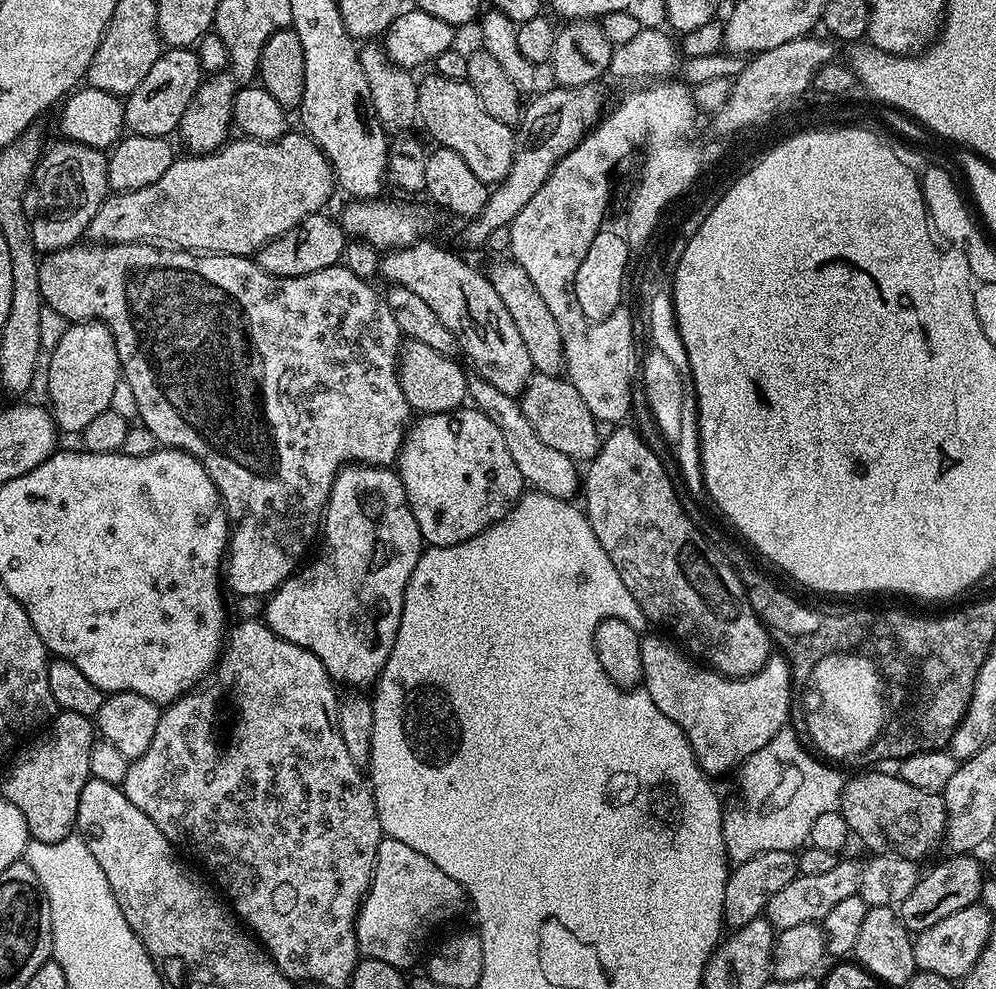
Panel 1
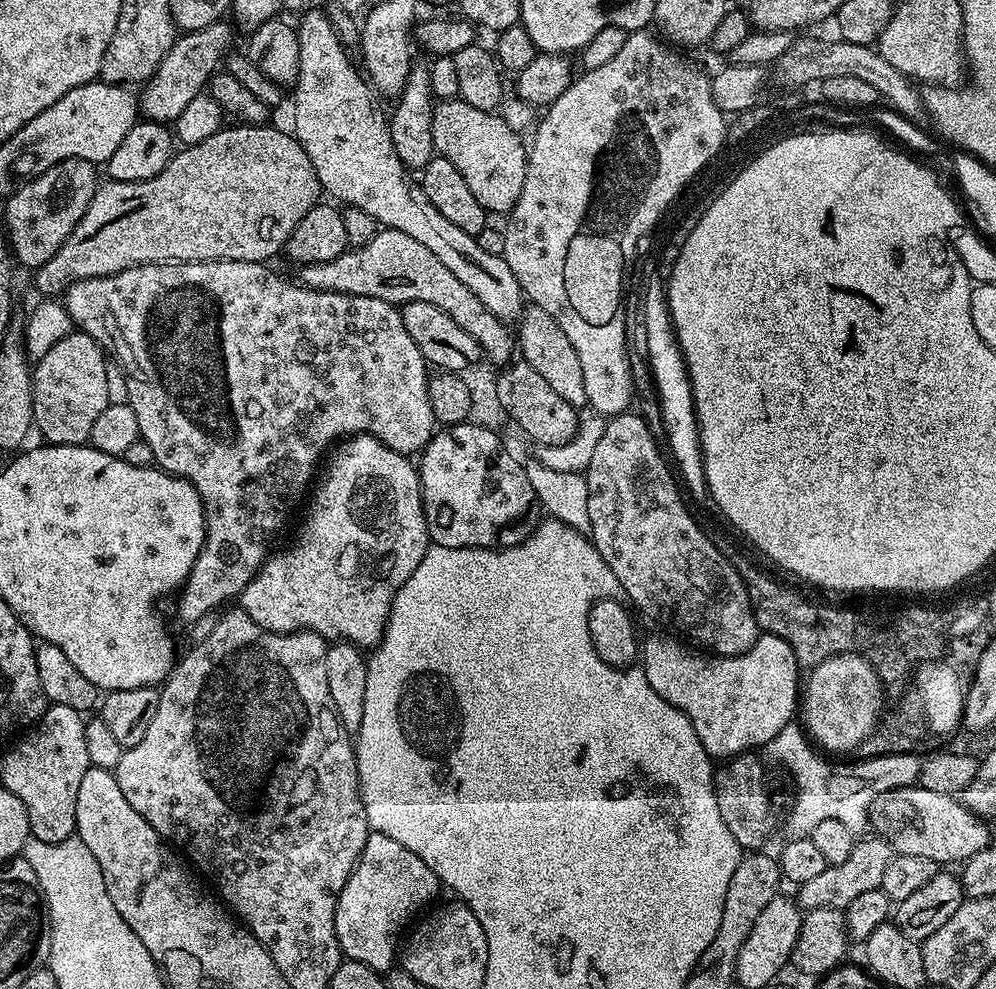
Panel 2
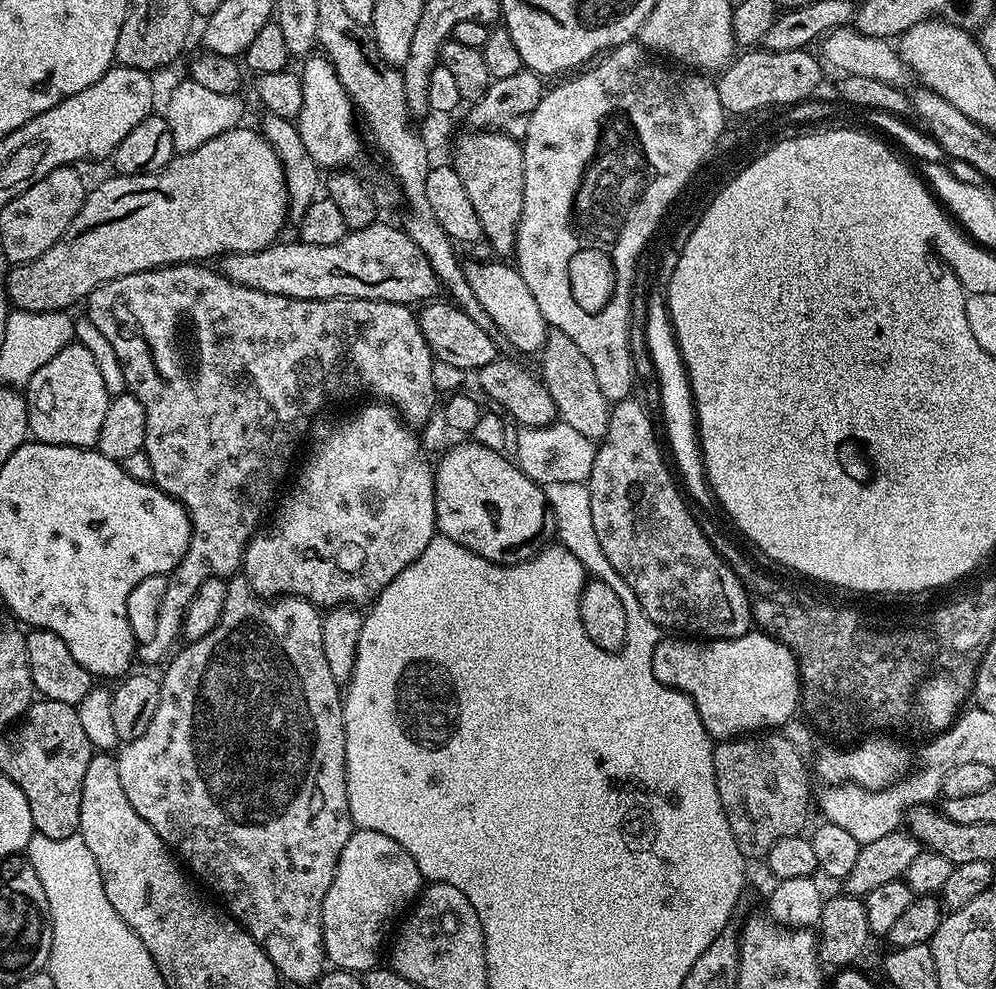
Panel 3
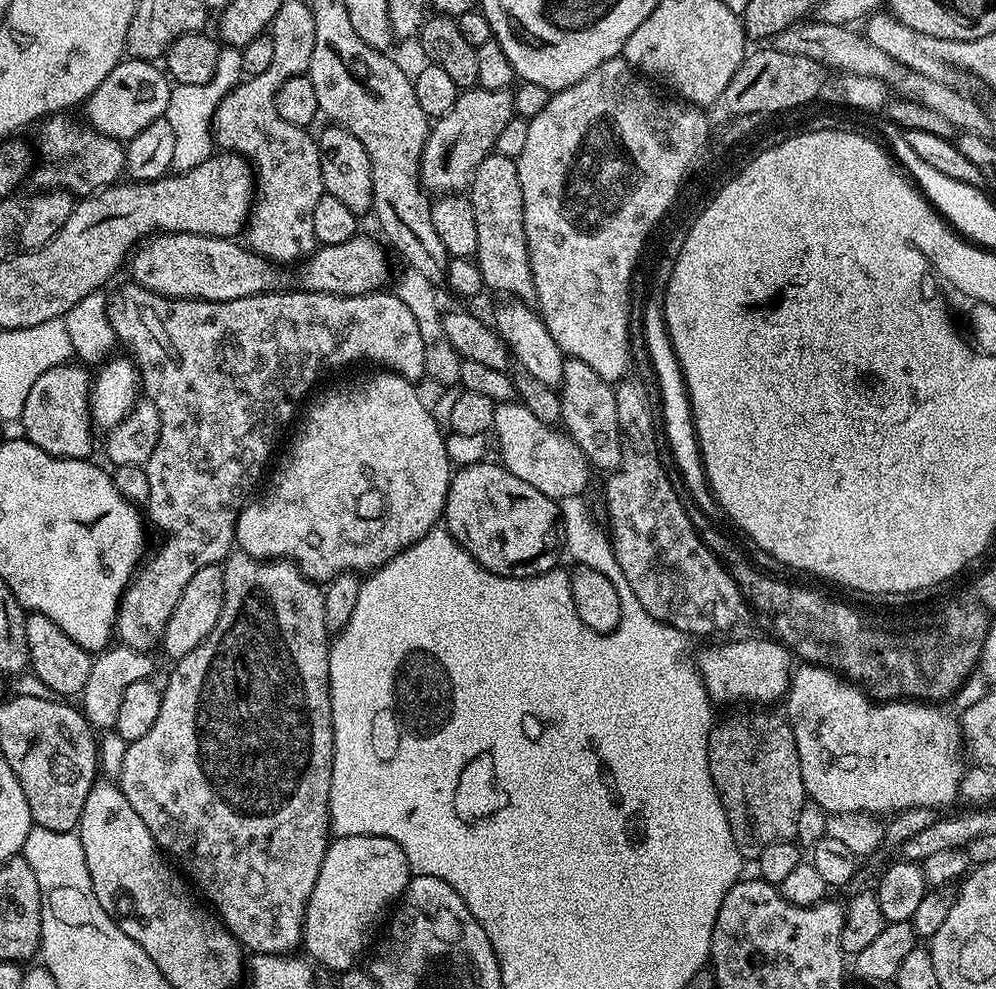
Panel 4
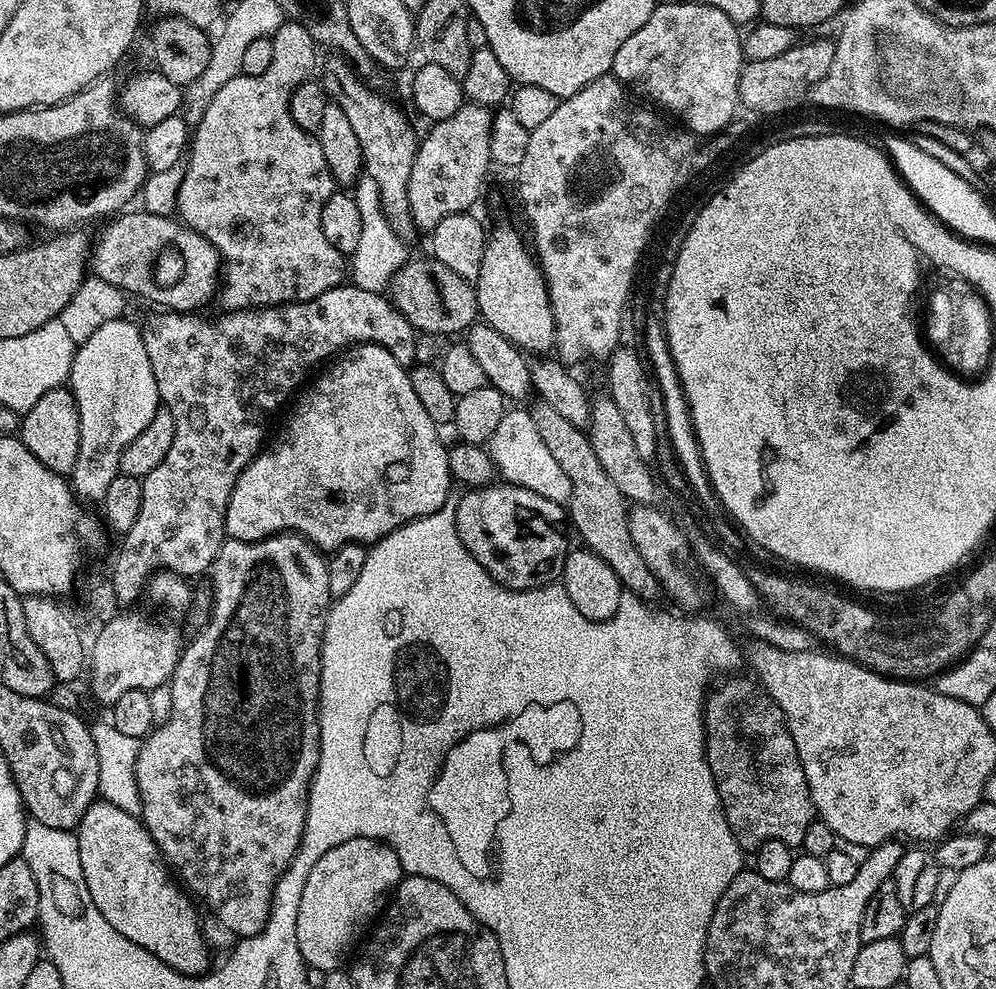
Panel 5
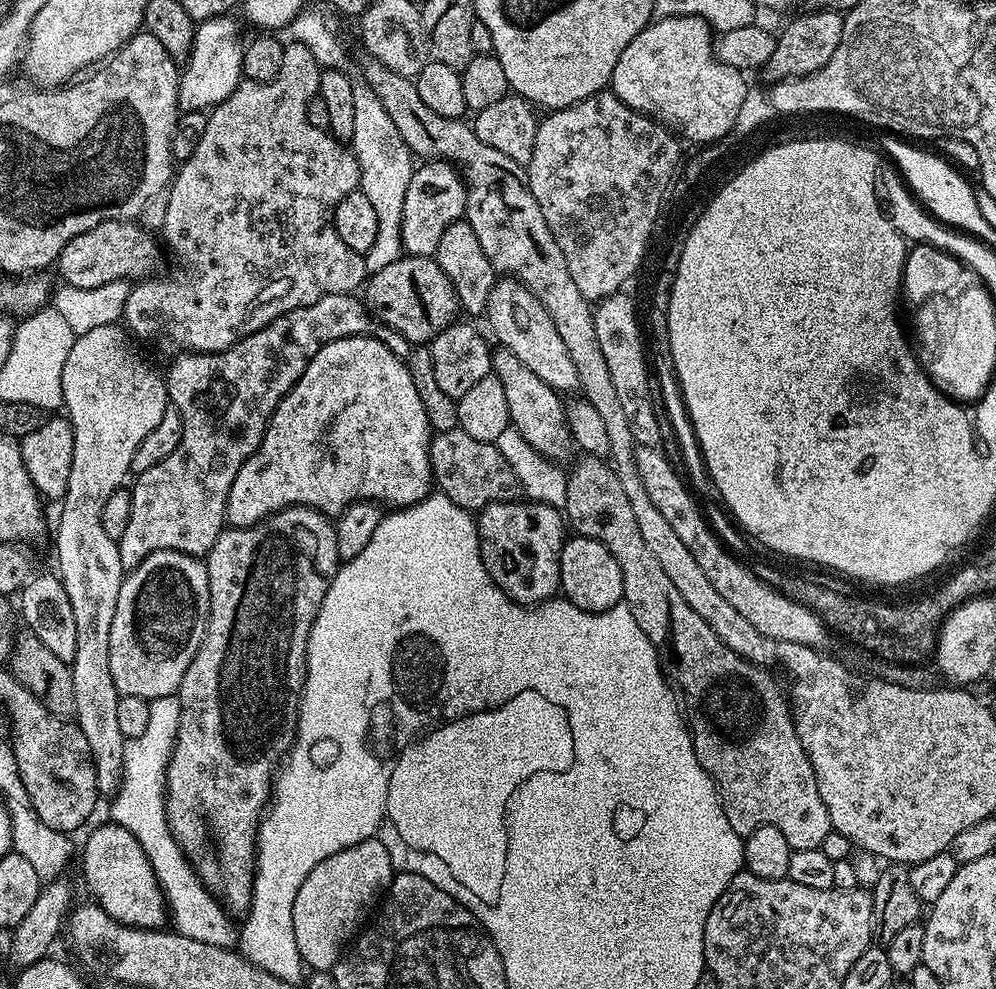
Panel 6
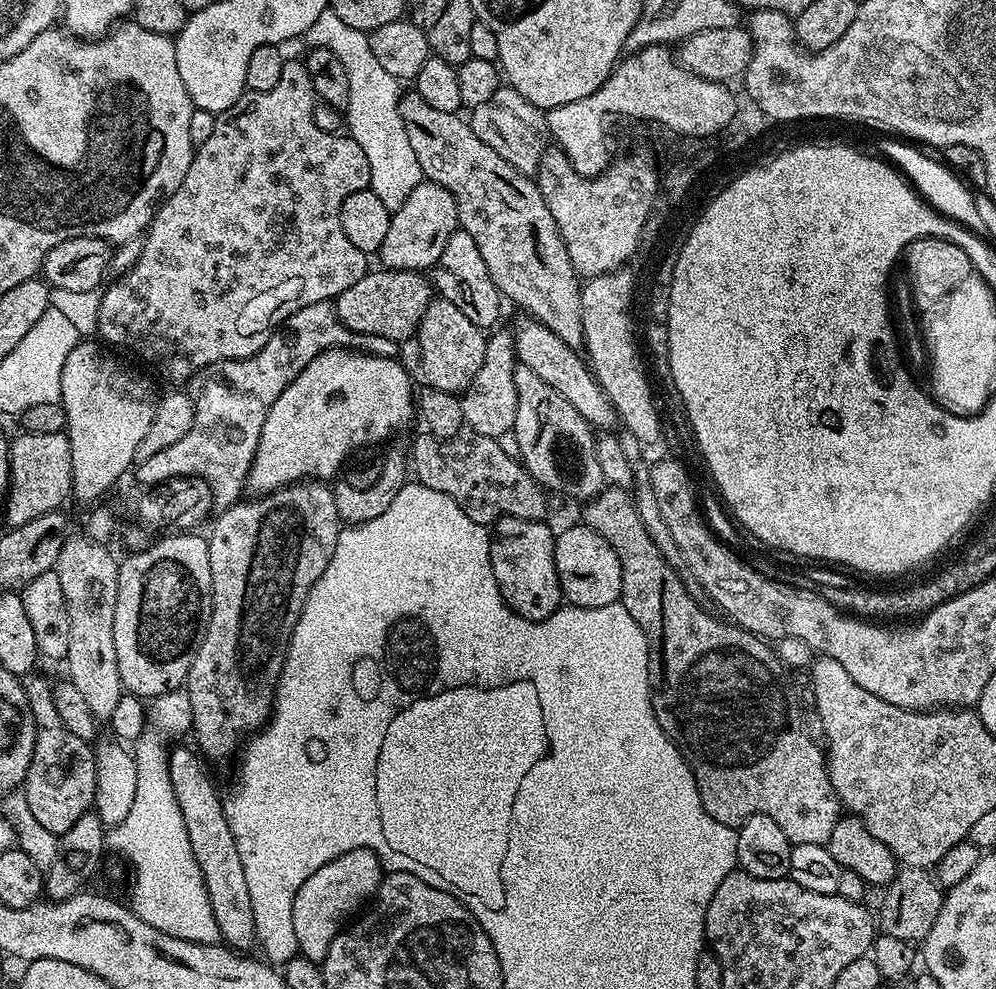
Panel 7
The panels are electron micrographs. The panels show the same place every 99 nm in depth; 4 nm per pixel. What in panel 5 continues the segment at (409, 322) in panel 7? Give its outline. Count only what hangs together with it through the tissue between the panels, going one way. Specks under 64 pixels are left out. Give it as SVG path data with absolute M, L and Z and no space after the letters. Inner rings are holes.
M425 258L425 260L409 259L394 274L390 285L390 299L393 306L406 317L417 333L428 336L452 336L455 332L467 333L480 315L478 298L473 281L462 278L450 266L442 266L442 262Z

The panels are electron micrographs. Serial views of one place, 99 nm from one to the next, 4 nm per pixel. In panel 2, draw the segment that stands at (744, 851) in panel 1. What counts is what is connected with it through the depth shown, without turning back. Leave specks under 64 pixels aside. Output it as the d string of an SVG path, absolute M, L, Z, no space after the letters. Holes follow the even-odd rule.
M796 722L785 726L768 743L766 752L792 775L796 783L796 797L792 800L792 813L788 816L788 828L793 837L811 837L814 826L818 826L818 822L826 822L826 818L838 818L838 822L846 822L852 832L863 833L863 828L867 829L870 824L874 798L895 788L913 787L920 779L922 763L921 757L916 754L894 754L840 762L844 764L831 768L823 760L825 757L810 743L804 728Z

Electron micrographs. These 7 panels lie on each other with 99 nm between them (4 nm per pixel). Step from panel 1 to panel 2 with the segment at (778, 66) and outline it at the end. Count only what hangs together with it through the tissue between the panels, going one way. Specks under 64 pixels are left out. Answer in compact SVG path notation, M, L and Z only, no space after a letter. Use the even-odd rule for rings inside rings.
M839 38L833 40L800 40L793 39L790 50L783 54L781 60L780 76L789 83L800 83L800 81L825 80L826 78L862 78L869 86L874 86L877 97L889 109L900 113L908 120L920 122L925 119L923 103L918 99L918 92L915 92L913 81L902 70L897 70L895 66L890 66L886 58L871 44L855 44L846 42Z

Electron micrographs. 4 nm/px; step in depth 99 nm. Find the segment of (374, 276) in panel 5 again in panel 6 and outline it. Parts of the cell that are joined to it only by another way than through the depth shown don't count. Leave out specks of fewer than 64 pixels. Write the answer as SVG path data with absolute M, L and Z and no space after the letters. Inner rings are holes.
M363 82L355 85L354 94L354 134L350 141L353 154L360 167L360 186L358 191L370 198L376 215L376 237L374 246L363 253L364 265L369 274L390 266L390 262L400 259L400 227L402 226L402 206L406 202L406 186L414 171L414 153L402 142L390 114L382 106L375 94Z

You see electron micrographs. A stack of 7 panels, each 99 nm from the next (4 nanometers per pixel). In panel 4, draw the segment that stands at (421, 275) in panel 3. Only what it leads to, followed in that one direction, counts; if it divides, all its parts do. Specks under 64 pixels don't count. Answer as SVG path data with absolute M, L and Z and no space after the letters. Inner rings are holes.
M189 232L153 234L136 245L131 257L131 279L140 287L173 296L176 300L230 302L234 298L263 296L281 287L284 276L279 267L264 256L227 236L203 236ZM357 234L346 242L326 244L317 247L311 256L303 261L304 269L300 272L299 287L305 292L329 292L335 296L361 296L367 292L378 292L385 287L384 279L388 276L388 260L384 252L368 236Z

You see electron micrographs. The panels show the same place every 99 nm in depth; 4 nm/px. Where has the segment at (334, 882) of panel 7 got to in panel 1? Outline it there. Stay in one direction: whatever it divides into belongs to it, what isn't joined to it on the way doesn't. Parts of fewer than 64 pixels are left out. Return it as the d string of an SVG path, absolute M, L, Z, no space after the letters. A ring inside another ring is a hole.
M381 839L372 884L356 918L356 941L361 957L408 970L419 958L420 943L427 938L428 931L464 911L467 913L469 908L470 901L464 888L454 882L450 874L442 874L430 858L406 846L406 842Z

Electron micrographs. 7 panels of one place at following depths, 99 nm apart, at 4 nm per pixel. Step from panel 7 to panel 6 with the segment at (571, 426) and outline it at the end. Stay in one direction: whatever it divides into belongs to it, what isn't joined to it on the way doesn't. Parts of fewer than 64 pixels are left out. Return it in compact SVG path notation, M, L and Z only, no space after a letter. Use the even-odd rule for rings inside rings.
M499 346L492 348L491 375L502 382L502 390L506 394L506 406L511 427L516 428L518 434L526 440L546 459L563 462L571 452L574 452L572 436L568 433L568 426L564 423L565 401L561 393L555 392L538 374L532 373L515 354L510 354L508 348Z

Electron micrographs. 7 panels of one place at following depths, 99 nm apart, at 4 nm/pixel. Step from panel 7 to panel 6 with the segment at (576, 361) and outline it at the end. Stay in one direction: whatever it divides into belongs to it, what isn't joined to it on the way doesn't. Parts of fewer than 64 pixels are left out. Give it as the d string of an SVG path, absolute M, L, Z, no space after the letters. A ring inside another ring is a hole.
M497 279L490 290L487 320L493 334L500 339L497 340L499 347L508 348L510 354L515 354L532 373L538 374L546 386L561 394L575 393L579 389L578 369L574 367L550 314L546 314L546 306L542 306L542 302L538 302L538 298L534 298L532 291L520 280Z

